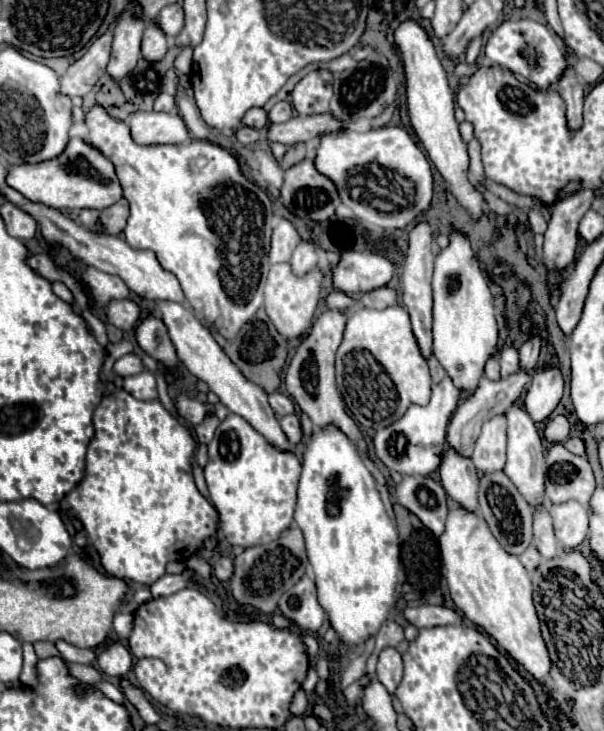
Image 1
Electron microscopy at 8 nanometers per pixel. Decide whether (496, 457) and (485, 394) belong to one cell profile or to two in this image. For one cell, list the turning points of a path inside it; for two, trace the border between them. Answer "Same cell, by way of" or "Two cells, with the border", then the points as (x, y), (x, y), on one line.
Two cells, with the border (471, 458), (484, 423), (496, 415), (505, 414)

